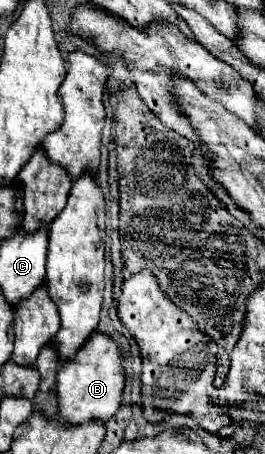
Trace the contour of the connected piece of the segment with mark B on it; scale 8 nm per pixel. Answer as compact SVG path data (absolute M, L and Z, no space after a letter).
M93 331L93 335L77 349L73 359L63 361L57 375L59 419L63 423L85 423L89 419L109 421L121 407L125 387L125 355L121 345L107 333Z

